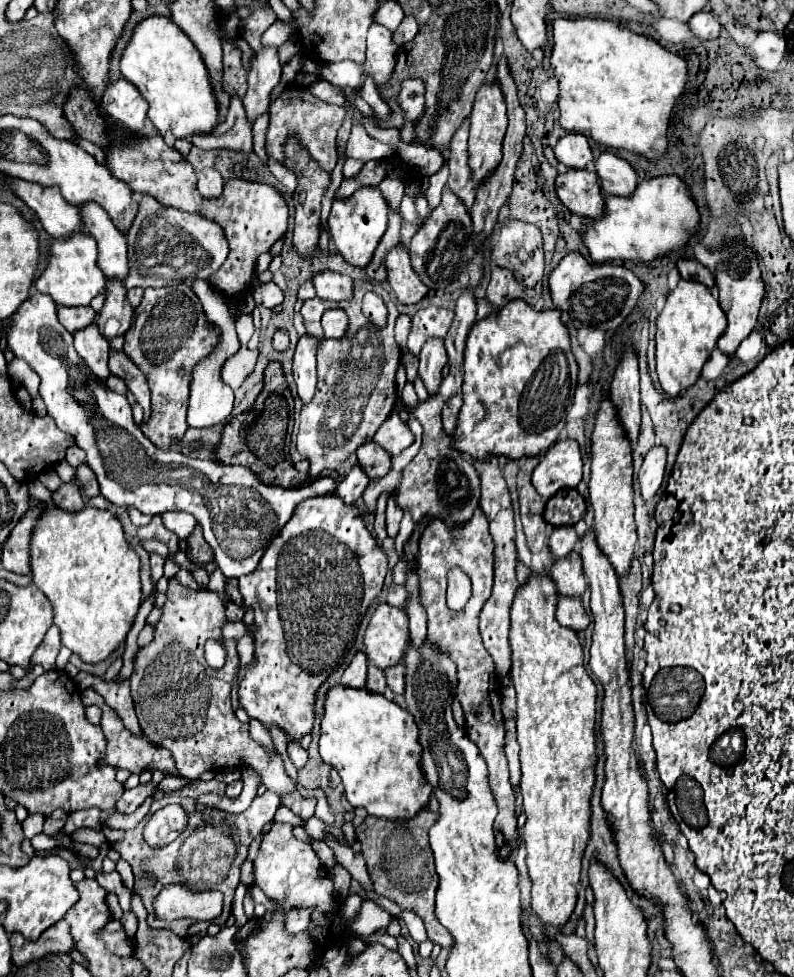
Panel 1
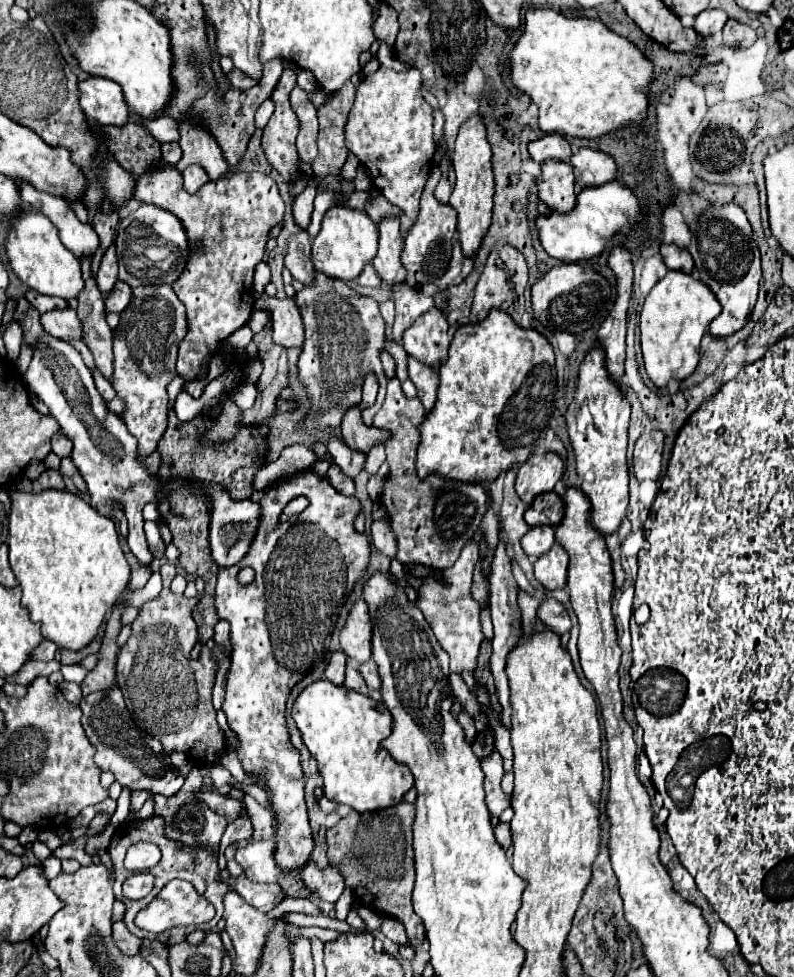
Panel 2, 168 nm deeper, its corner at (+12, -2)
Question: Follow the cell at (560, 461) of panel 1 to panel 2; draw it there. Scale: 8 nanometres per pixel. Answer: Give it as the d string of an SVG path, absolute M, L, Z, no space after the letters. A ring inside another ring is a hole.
M534 453L516 475L516 493L524 503L540 493L548 493L564 475L564 461L558 453Z

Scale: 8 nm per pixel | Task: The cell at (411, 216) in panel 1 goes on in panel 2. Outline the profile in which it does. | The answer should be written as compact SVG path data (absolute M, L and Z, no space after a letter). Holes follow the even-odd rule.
M380 67L358 85L354 107L348 115L344 135L348 151L370 171L378 191L412 221L418 217L418 201L426 185L434 155L434 111L422 97L418 69L398 73Z

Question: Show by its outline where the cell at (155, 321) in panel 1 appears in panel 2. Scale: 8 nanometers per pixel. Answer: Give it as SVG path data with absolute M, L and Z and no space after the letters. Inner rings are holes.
M170 285L136 287L132 301L120 313L120 325L114 331L114 377L112 385L126 401L124 423L138 439L138 455L148 457L162 439L168 425L166 385L176 377L178 345L186 337L186 309Z

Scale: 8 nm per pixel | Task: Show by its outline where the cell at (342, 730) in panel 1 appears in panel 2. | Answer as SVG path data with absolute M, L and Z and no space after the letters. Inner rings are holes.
M344 651L332 653L326 667L326 677L330 677L332 683L316 681L306 687L292 707L292 717L302 733L304 745L318 761L318 769L324 777L324 795L328 799L350 805L358 813L388 809L398 805L402 797L414 787L412 773L408 767L396 763L392 755L382 747L382 741L392 733L394 725L390 711L382 703L342 685L346 677L346 661L348 657ZM328 747L356 747L356 751L340 749L336 753L328 751Z

